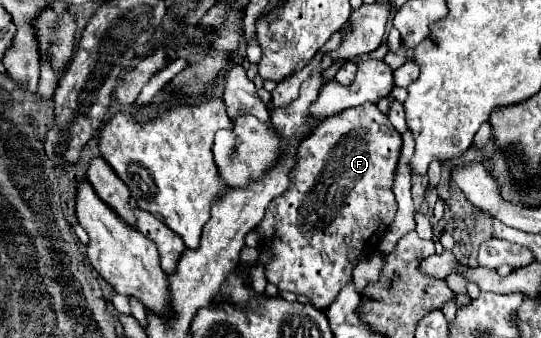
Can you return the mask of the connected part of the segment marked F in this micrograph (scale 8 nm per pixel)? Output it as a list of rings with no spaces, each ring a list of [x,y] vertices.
[[[375,104],[347,108],[339,112],[339,116],[331,116],[331,120],[323,120],[315,132],[299,144],[289,190],[271,200],[263,222],[257,226],[265,246],[273,252],[273,262],[265,266],[265,278],[275,284],[279,292],[289,290],[303,294],[315,308],[325,310],[339,290],[353,280],[351,272],[355,264],[377,250],[383,232],[397,214],[397,200],[391,186],[403,142],[387,120]]]

